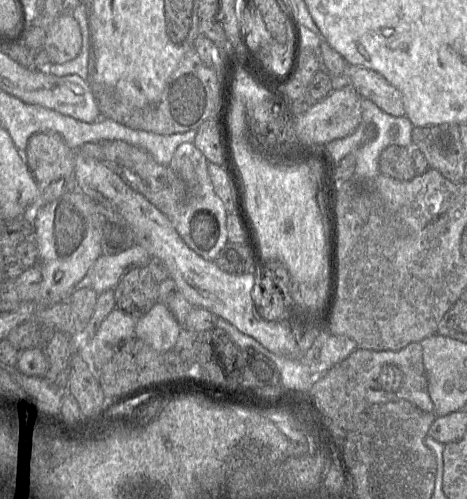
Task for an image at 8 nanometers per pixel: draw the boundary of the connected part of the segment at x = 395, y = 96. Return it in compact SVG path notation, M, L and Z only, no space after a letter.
M347 63L345 75L349 79L350 85L362 98L371 100L381 110L392 116L405 116L400 92L381 74L365 67Z

